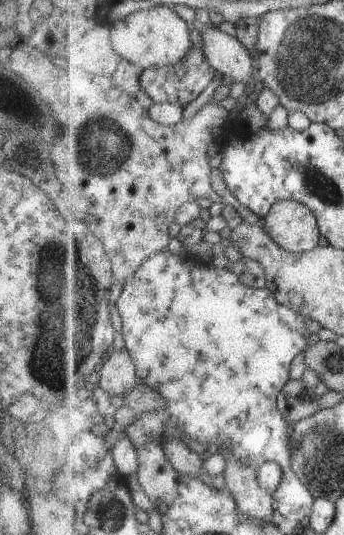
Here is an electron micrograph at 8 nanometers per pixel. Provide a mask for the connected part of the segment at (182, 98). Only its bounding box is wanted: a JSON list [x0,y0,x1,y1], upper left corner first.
[141,43,216,109]

